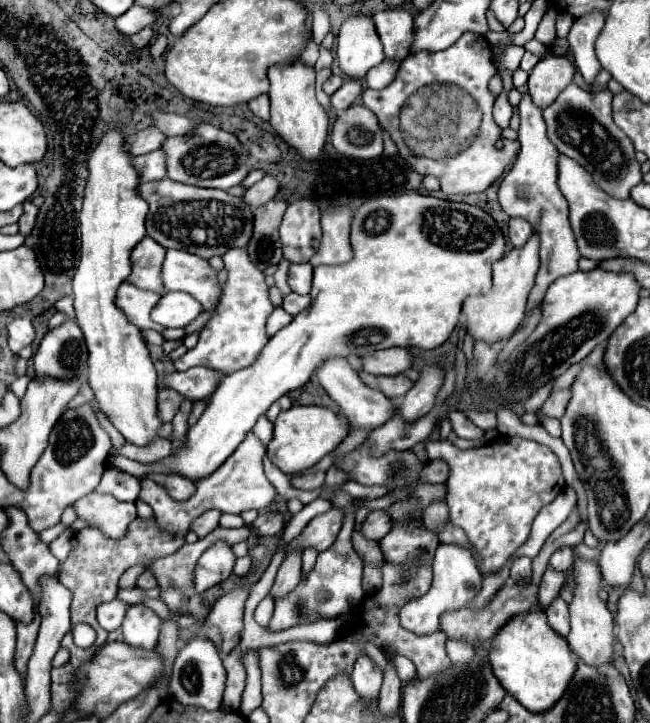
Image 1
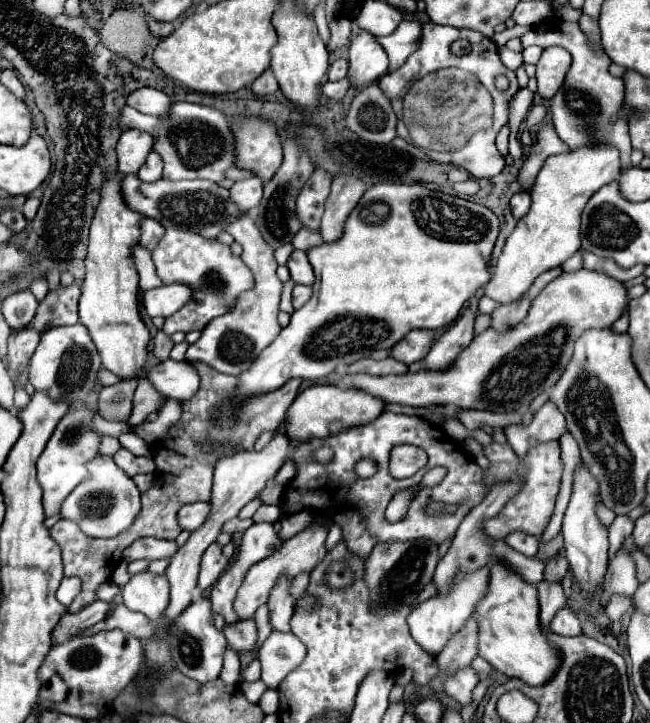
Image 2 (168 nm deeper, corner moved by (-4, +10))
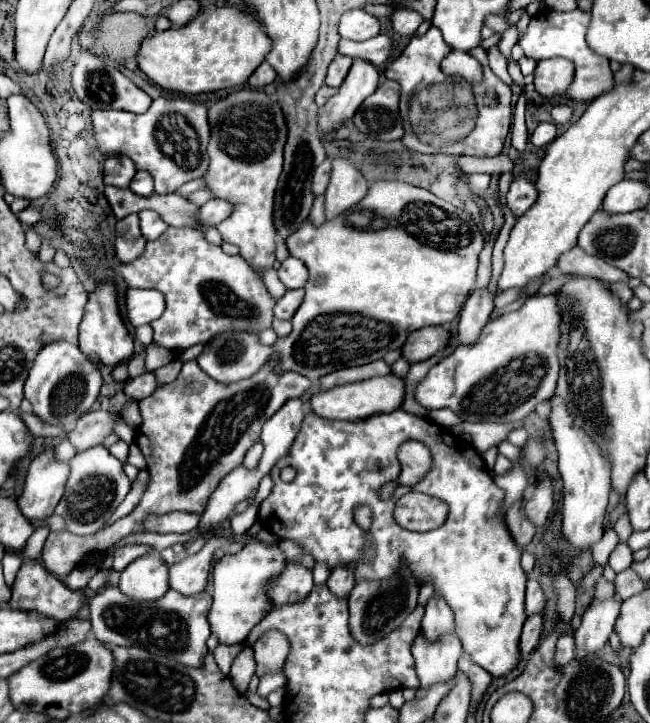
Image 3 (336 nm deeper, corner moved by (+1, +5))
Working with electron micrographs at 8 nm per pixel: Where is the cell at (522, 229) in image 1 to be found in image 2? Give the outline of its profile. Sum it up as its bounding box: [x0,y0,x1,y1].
[511,193,531,221]

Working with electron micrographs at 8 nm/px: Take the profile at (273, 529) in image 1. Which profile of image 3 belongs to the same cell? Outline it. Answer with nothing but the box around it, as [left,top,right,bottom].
[208,544,286,644]

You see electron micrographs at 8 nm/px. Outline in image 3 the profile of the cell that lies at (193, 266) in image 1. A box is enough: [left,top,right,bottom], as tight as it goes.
[120,228,276,350]

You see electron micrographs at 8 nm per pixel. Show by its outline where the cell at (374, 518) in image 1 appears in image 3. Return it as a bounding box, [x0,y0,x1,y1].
[326,566,354,598]

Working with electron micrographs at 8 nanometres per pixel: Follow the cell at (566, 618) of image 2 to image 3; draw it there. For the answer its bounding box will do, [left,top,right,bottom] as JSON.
[556,634,574,666]

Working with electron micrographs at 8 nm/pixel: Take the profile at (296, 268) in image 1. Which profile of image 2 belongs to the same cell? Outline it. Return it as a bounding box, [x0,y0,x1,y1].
[287,251,315,285]

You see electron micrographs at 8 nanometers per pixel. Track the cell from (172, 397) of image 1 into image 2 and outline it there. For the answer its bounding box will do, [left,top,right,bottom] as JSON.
[129,377,165,425]

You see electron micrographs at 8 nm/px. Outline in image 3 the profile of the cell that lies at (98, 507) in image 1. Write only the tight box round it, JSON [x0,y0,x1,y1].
[56,446,130,536]

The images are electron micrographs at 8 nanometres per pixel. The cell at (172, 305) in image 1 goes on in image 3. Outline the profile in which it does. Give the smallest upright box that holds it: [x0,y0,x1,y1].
[126,290,164,328]

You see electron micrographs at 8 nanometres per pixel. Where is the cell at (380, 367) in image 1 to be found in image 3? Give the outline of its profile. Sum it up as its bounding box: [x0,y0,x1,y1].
[402,326,452,364]

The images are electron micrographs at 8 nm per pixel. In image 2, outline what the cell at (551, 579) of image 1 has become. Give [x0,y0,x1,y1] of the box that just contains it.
[537,581,567,627]

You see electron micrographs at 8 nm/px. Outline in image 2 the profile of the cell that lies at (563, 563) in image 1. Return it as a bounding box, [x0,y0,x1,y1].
[545,555,569,581]

